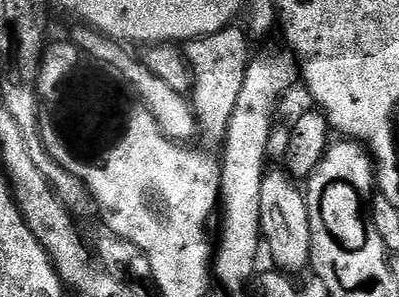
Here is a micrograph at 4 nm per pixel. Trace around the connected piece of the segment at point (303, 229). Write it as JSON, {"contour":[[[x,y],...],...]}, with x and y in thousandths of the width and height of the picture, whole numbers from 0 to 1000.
{"contour":[[[707,566],[672,569],[654,620],[654,768],[649,785],[664,842],[679,852],[692,899],[712,916],[769,909],[779,889],[779,785],[769,657],[739,626],[727,586]]]}

